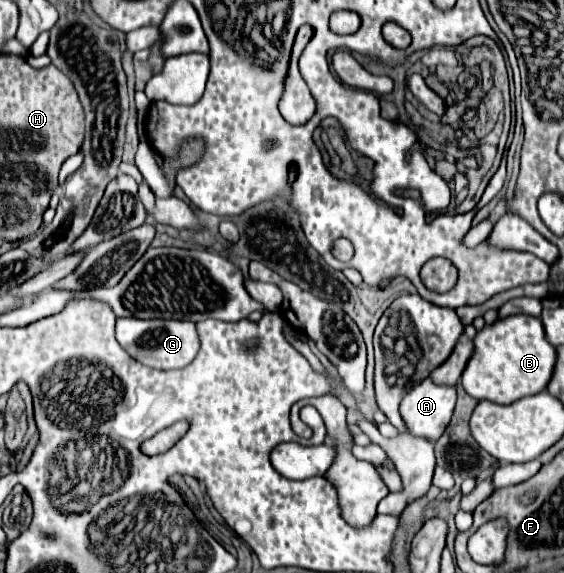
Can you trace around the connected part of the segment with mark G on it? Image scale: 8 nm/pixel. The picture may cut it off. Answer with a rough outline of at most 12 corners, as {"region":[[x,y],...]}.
{"region":[[118,318],[116,340],[138,362],[172,370],[198,354],[184,320]]}

